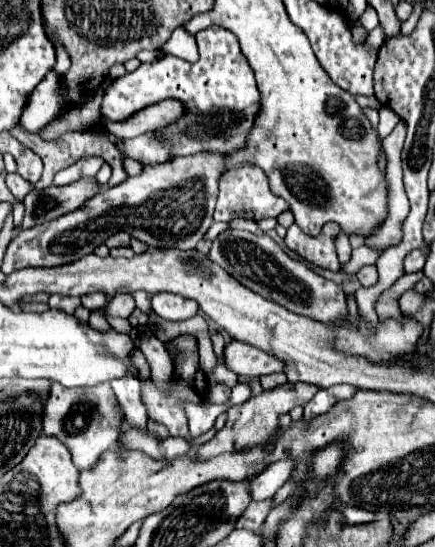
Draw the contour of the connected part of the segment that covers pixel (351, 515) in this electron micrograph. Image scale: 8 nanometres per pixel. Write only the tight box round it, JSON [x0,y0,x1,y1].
[330,506,375,524]

